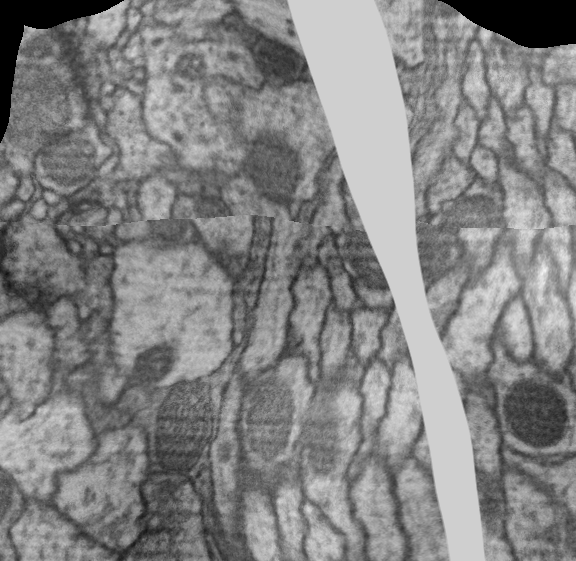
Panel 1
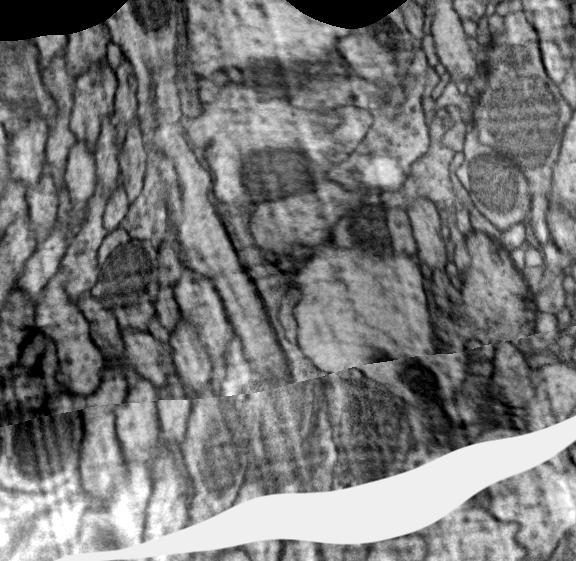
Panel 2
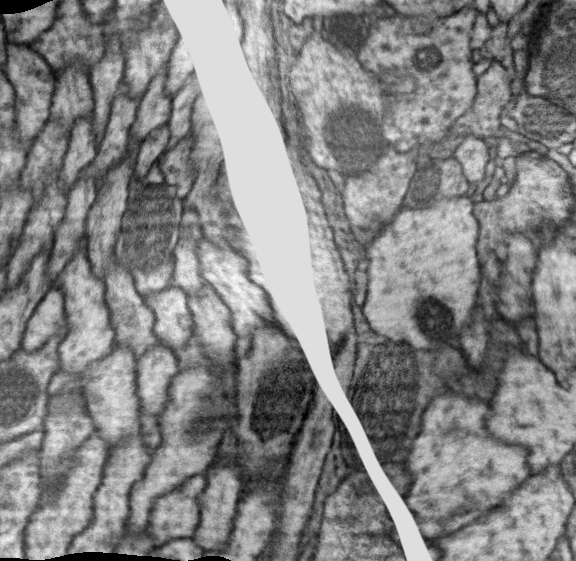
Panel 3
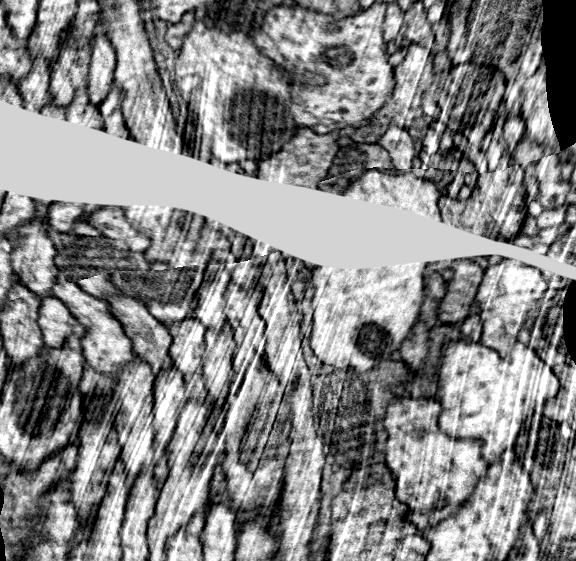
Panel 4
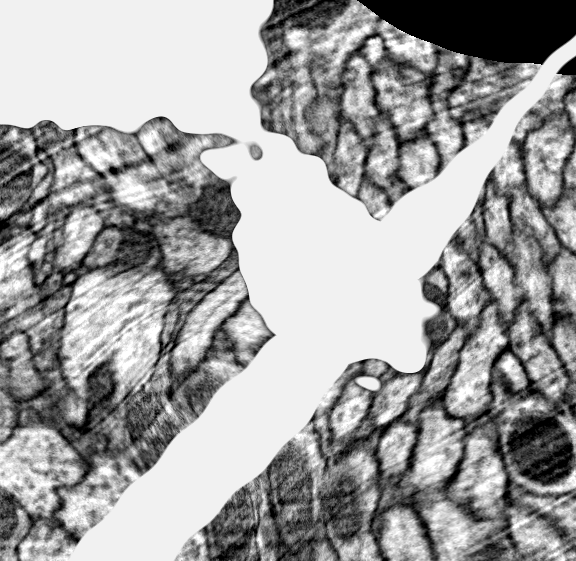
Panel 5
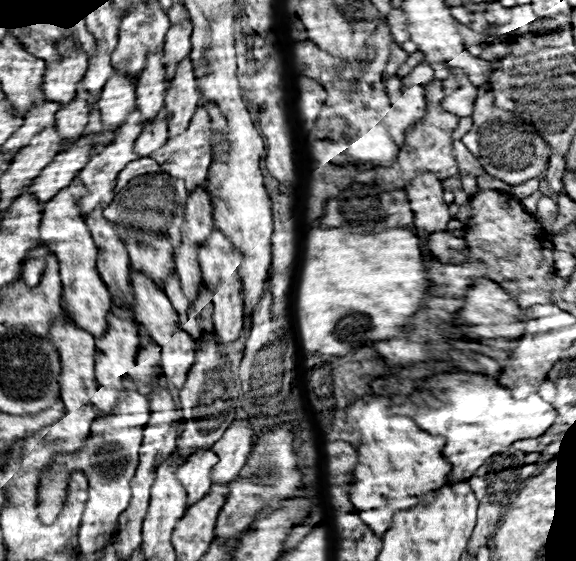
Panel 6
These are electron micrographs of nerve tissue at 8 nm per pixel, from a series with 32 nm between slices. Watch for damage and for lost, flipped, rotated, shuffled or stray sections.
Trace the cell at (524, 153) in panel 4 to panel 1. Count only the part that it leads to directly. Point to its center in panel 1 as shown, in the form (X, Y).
(9, 212)

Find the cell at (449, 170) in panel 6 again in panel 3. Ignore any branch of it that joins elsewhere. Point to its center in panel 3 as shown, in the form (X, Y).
(481, 120)

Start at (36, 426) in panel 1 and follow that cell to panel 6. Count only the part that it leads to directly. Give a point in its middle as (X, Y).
(482, 424)

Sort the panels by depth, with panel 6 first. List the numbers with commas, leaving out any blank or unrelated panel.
6, 2, 5, 1, 3, 4

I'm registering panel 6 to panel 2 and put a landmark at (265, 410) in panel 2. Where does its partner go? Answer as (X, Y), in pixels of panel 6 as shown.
(253, 375)

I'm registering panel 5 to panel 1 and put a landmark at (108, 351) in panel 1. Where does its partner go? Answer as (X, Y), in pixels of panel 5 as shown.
(63, 375)

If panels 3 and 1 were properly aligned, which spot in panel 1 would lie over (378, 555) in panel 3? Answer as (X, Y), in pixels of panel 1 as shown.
(151, 551)

